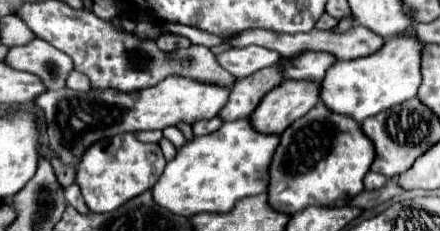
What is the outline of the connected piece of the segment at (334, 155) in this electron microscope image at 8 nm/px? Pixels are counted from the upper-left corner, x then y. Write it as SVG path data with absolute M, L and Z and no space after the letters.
M321 102L313 106L313 110L295 120L283 134L281 142L275 148L275 154L269 164L269 184L267 184L267 202L273 210L281 214L295 214L305 210L307 206L325 206L325 208L339 208L347 204L353 196L357 196L363 190L363 176L369 172L369 166L373 162L373 144L365 140L365 134L361 132L359 124L353 124L353 120L345 120L345 116L333 116Z

